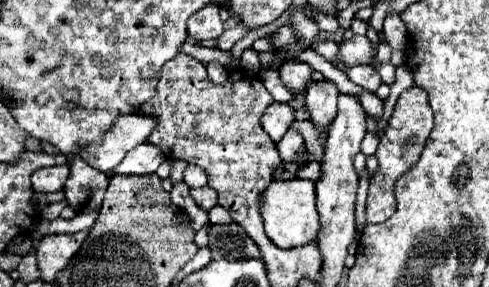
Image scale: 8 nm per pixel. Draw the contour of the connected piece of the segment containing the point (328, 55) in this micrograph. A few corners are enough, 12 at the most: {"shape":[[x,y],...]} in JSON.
{"shape":[[332,40],[316,44],[326,60],[334,60],[338,54],[338,44]]}

